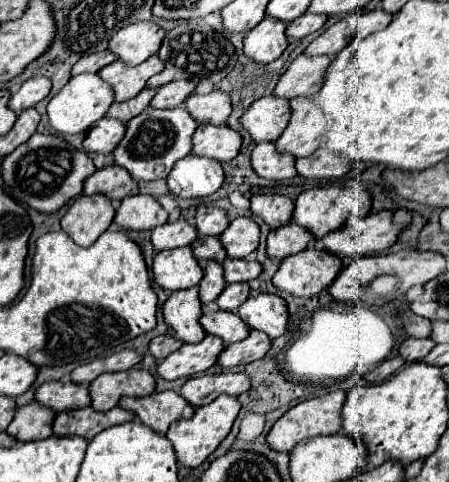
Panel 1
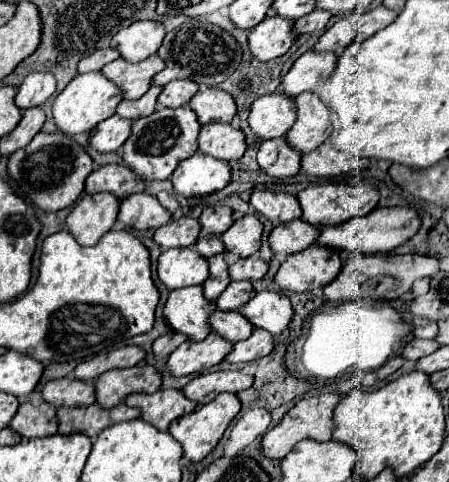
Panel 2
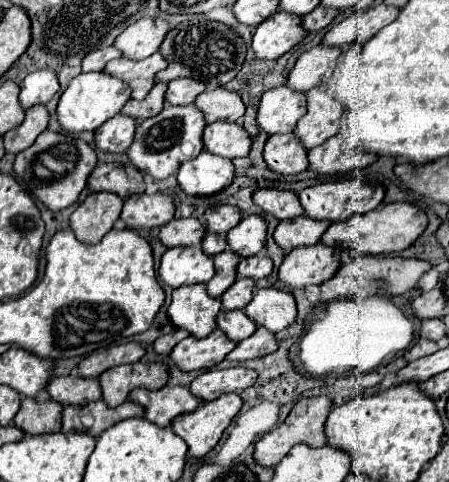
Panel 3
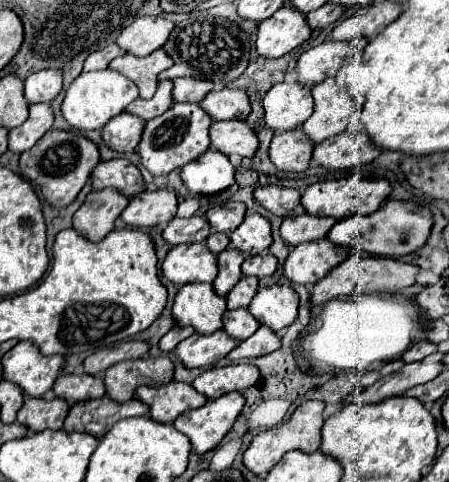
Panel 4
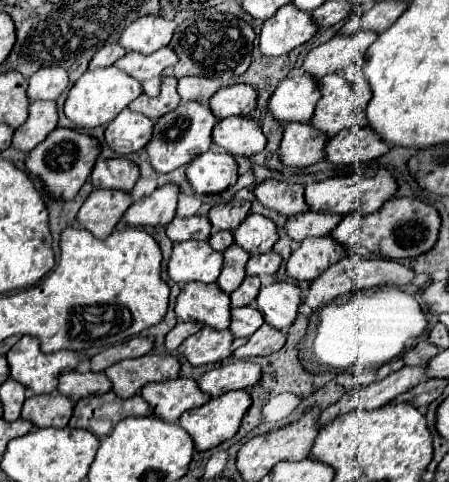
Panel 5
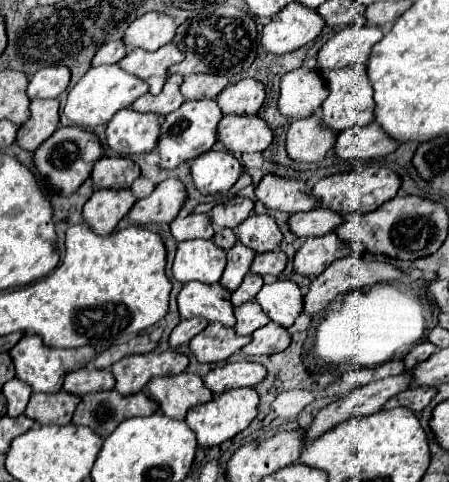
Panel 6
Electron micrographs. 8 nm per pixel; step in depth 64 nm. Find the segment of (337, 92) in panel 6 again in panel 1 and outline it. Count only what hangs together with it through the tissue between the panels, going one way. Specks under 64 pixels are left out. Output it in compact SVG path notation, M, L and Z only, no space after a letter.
M292 98L292 116L282 136L276 140L280 152L288 152L294 158L312 156L320 146L320 136L326 130L326 118L310 98Z

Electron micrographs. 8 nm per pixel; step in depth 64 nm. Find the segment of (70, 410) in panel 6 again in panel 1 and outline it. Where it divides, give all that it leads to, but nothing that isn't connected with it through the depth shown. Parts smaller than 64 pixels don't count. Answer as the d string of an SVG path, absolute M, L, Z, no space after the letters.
M32 402L18 408L12 424L8 426L8 434L18 442L42 440L52 436L52 420L56 412Z

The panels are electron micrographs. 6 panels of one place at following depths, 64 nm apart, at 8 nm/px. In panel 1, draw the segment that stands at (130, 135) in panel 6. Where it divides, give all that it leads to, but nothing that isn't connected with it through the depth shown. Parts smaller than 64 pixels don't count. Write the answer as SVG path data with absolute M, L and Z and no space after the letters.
M100 118L86 132L84 150L110 154L112 148L116 148L116 144L120 142L120 136L124 136L124 122L112 118Z

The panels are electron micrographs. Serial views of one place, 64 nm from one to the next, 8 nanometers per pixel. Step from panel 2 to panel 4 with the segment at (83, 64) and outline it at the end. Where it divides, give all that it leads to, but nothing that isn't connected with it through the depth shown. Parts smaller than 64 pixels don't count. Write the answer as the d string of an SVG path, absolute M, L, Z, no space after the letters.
M110 44L108 48L102 48L98 52L92 52L86 62L84 62L84 72L90 72L90 70L104 70L108 68L110 60L118 58L118 56L124 56L126 52L122 48L118 48L116 44Z

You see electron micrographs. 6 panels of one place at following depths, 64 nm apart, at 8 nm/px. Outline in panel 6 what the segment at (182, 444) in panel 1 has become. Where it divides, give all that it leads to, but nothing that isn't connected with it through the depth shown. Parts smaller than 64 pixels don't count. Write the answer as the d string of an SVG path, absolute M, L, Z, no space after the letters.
M236 388L236 390L228 390L220 396L214 396L210 402L206 402L202 406L190 408L184 422L196 434L198 444L204 448L210 448L210 446L218 446L218 444L234 438L238 432L242 432L250 424L250 420L256 416L256 406L258 406L258 394L254 392L254 388Z

